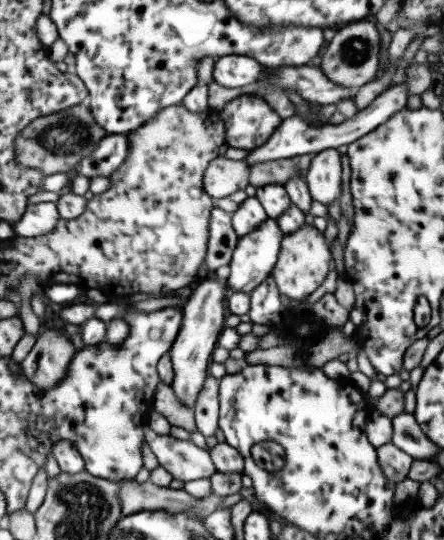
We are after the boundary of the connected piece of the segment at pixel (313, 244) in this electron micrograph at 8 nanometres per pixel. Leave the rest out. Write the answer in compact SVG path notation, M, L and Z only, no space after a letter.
M303 225L296 233L284 235L280 241L279 251L271 276L274 277L279 295L286 300L296 300L297 303L315 291L328 274L331 253L324 242L323 233L313 226Z

